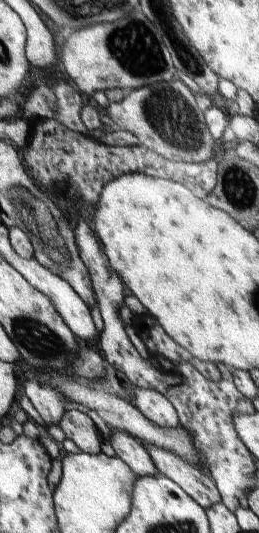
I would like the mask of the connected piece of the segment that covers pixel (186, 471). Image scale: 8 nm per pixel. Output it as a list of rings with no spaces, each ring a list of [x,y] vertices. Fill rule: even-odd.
[[[151,443],[144,445],[154,465],[163,476],[177,483],[204,509],[221,501],[221,495],[208,472],[202,473],[185,459]]]

